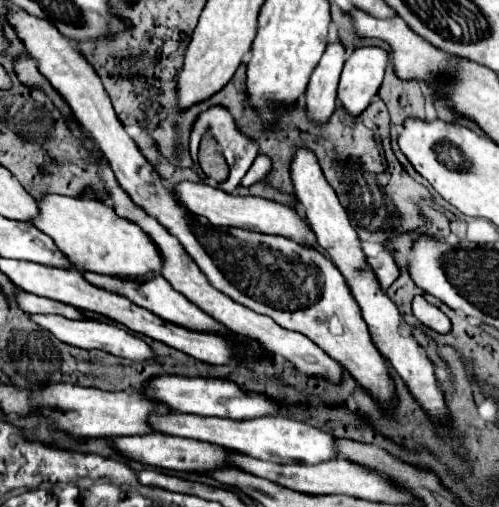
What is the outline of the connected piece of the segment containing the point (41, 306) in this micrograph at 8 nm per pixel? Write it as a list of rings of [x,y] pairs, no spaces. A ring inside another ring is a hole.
[[[20,292],[18,304],[22,310],[26,310],[30,314],[60,314],[60,316],[66,316],[72,320],[88,318],[80,308],[74,308],[70,304],[62,304],[62,302],[56,302],[50,298],[42,298],[42,296],[32,296],[28,292]]]

